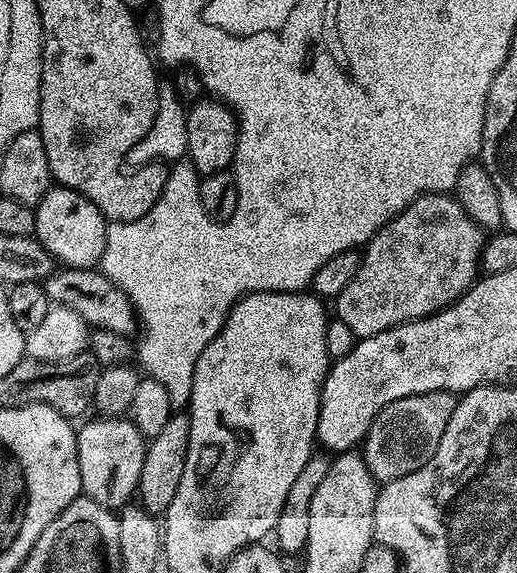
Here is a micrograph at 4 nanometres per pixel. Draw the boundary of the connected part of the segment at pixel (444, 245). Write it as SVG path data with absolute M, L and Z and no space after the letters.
M429 193L427 195L419 195L405 211L395 215L383 229L377 231L376 236L363 248L360 268L358 273L354 273L354 281L350 281L350 285L346 285L346 289L342 289L342 293L337 295L334 300L334 306L336 306L336 311L334 311L335 318L346 321L346 325L350 325L350 329L354 329L356 336L360 339L365 339L371 335L382 333L391 327L397 327L415 319L424 319L427 315L438 313L443 307L448 307L458 297L465 295L472 288L472 284L476 282L480 271L480 251L484 248L485 242L485 232L477 223L470 221L470 217L466 217L466 209L462 209L460 202L451 194Z

